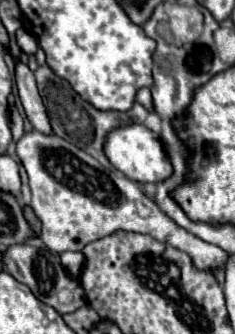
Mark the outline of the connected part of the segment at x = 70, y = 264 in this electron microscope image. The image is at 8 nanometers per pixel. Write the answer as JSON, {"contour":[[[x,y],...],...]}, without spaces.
{"contour":[[[81,251],[62,254],[62,264],[64,264],[64,267],[72,276],[78,276],[81,273],[85,262],[85,256],[82,256]]]}

